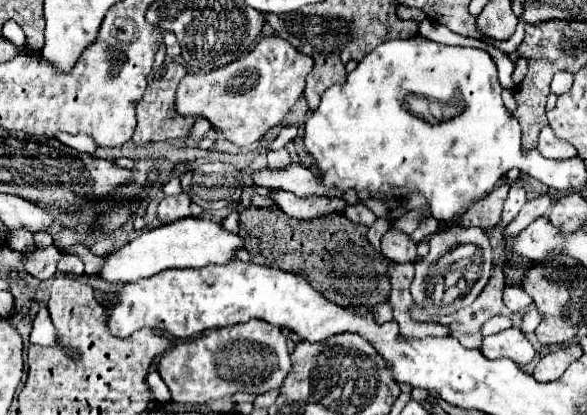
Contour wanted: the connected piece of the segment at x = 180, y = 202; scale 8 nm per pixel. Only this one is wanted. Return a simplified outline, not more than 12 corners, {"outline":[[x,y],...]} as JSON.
{"outline":[[168,195],[158,205],[160,223],[190,217],[190,195]]}

